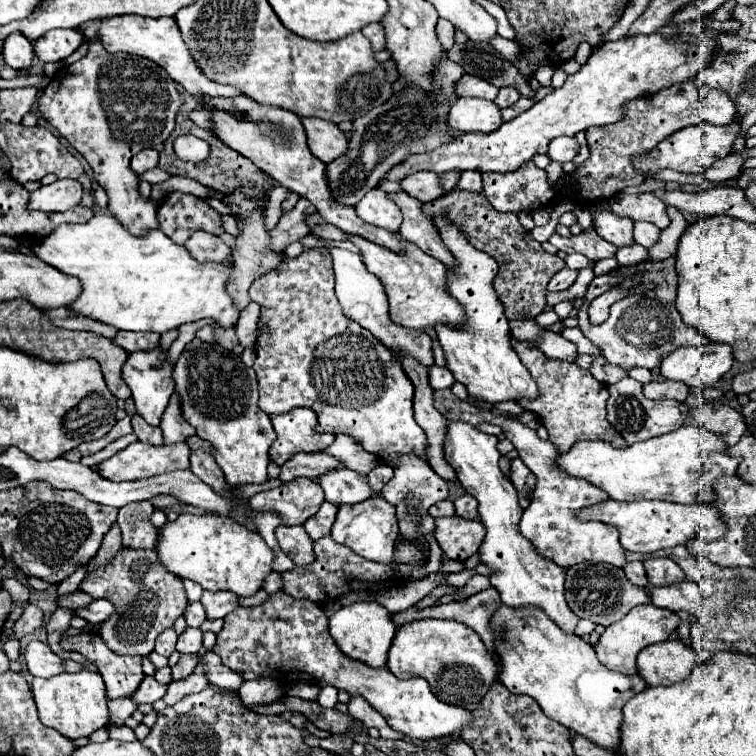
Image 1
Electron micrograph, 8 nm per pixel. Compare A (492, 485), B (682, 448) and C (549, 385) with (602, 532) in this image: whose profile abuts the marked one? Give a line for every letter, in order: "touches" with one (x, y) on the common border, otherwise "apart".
A: touches (533, 544)
B: touches (579, 478)
C: touches (554, 445)

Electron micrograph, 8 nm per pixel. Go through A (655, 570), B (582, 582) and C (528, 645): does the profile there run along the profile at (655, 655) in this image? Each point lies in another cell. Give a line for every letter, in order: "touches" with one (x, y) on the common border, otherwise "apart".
A: apart
B: apart
C: touches (643, 679)

